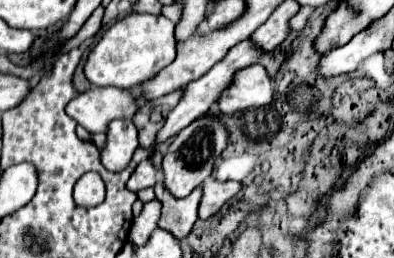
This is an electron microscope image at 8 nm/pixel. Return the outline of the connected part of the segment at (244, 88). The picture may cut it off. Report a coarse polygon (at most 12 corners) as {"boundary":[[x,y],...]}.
{"boundary":[[256,63],[220,95],[220,111],[264,107],[274,99],[268,71]]}

